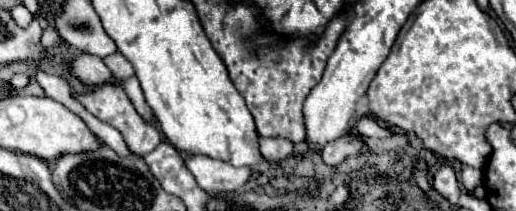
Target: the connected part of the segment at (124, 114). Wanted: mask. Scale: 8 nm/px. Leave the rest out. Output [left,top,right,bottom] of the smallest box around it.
[76,85,160,156]

